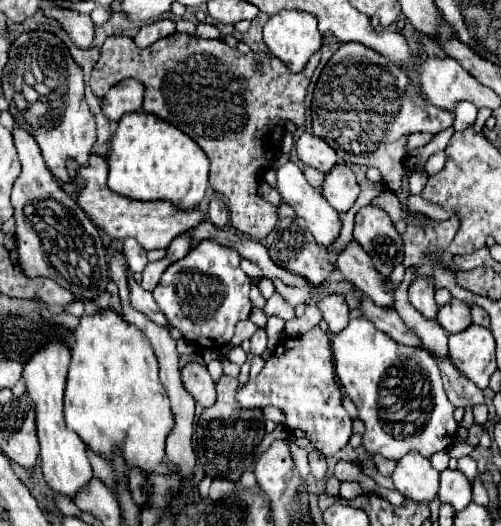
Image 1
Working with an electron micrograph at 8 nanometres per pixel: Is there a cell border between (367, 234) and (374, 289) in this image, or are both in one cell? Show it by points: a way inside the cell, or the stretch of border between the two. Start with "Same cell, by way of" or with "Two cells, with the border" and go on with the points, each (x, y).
Two cells, with the border (354, 240), (360, 243), (362, 249), (370, 256), (371, 262), (378, 270), (378, 273), (381, 273), (384, 277)

